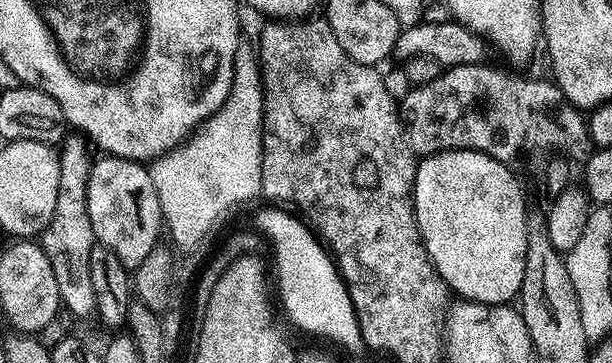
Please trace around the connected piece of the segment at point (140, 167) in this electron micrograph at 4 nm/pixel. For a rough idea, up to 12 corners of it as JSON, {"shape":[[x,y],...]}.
{"shape":[[96,158],[87,215],[96,244],[132,271],[163,218],[140,161]]}

